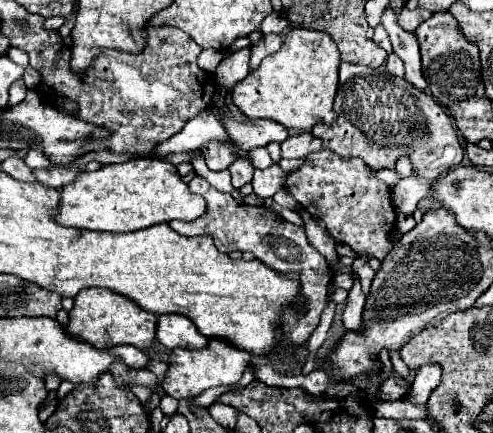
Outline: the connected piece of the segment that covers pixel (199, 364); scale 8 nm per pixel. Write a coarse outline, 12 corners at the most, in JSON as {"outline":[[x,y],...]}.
{"outline":[[210,338],[174,348],[162,380],[182,400],[238,384],[252,354]]}

